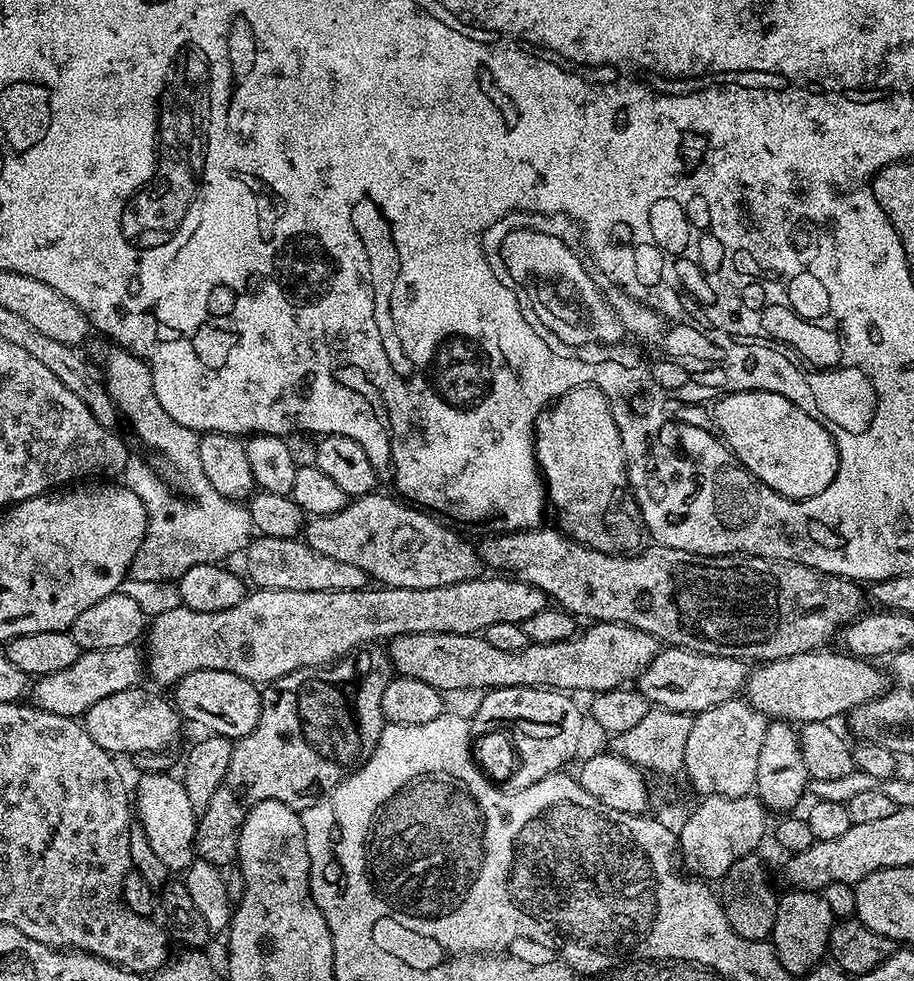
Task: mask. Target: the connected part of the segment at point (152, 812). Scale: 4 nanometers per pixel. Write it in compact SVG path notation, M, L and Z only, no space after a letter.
M149 772L134 784L134 816L142 826L154 854L173 873L183 873L196 856L196 822L198 813L190 806L183 779L166 772Z

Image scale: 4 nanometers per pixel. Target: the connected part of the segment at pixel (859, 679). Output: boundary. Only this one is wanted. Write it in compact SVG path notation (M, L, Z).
M844 650L828 651L799 652L790 658L765 660L753 667L742 689L746 703L772 720L786 720L802 725L819 720L835 721L835 716L843 717L885 692L885 673L883 676L872 665L875 663Z

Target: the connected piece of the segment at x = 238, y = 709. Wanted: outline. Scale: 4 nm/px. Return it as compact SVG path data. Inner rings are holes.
M194 670L194 674L186 674L186 678L176 683L174 692L176 711L187 723L189 720L201 724L205 733L226 736L235 742L258 726L261 689L238 674L226 670Z

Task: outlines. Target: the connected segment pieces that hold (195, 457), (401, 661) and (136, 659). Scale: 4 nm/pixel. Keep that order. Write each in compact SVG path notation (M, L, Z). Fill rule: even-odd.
M107 338L94 340L87 345L89 348L86 348L86 352L93 365L104 367L103 384L116 404L119 415L125 421L128 419L133 434L146 447L153 448L158 455L168 459L169 466L176 471L177 478L184 483L192 499L183 500L175 496L150 465L136 458L129 459L122 473L122 483L125 488L134 490L138 498L142 498L148 515L148 532L144 535L144 545L132 563L131 579L138 582L176 582L182 574L186 574L186 570L190 570L190 566L224 562L227 556L235 552L243 553L254 532L250 510L243 503L228 500L218 494L214 486L210 486L210 478L206 478L206 470L202 470L202 458L198 454L198 433L174 422L174 418L170 418L170 414L158 406L158 397L154 395L154 382L146 361L139 360L121 344L114 344Z
M599 622L588 626L588 629L577 631L575 636L553 644L527 644L522 650L494 650L483 635L463 636L453 632L423 632L422 634L406 634L394 636L387 645L386 651L392 660L393 669L401 676L418 678L430 686L439 688L441 693L460 692L463 688L535 688L547 686L569 694L576 692L608 692L611 688L627 685L641 672L650 666L650 662L660 651L660 641L654 639L637 628L625 624L601 624Z
M127 644L113 646L110 650L81 651L74 666L66 666L66 670L54 670L54 674L41 676L31 685L31 703L50 714L83 717L90 706L94 706L94 702L110 694L118 694L118 690L137 687L143 681L140 679L145 679L146 656L138 649L136 644Z

